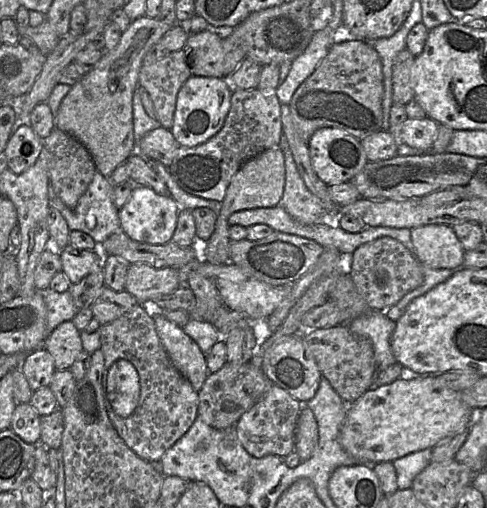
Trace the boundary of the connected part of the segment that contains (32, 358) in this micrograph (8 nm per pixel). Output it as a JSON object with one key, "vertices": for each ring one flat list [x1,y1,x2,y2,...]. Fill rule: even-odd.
{"vertices":[[44,348,28,353,20,369,33,392,49,386,56,371,52,355]]}

